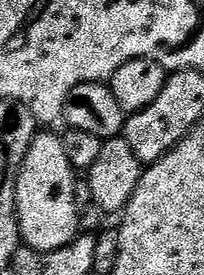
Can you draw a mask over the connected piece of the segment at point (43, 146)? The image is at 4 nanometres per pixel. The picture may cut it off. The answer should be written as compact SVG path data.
M52 130L41 131L24 155L20 175L16 177L16 219L20 221L20 239L27 247L47 254L75 240L80 228L76 202L77 173L64 149L63 139Z

